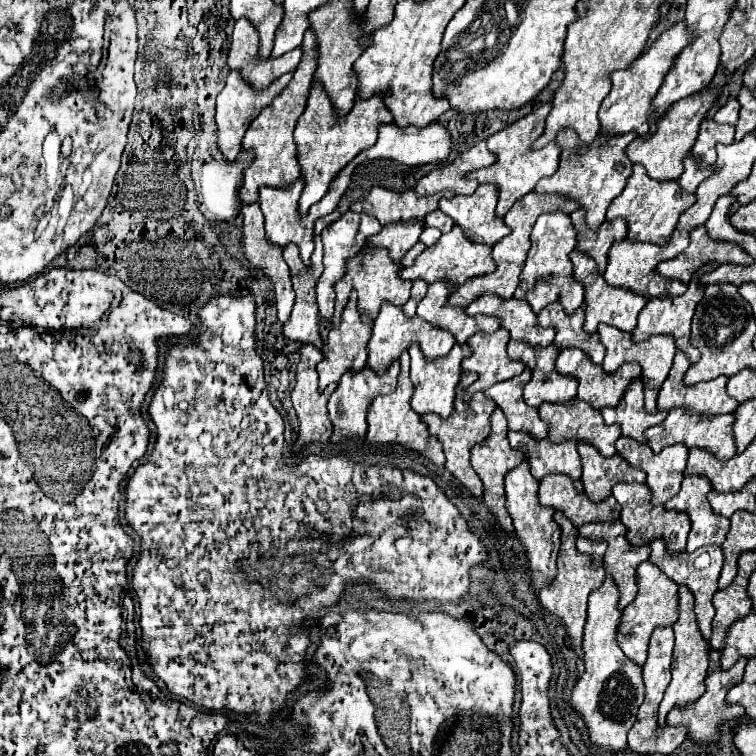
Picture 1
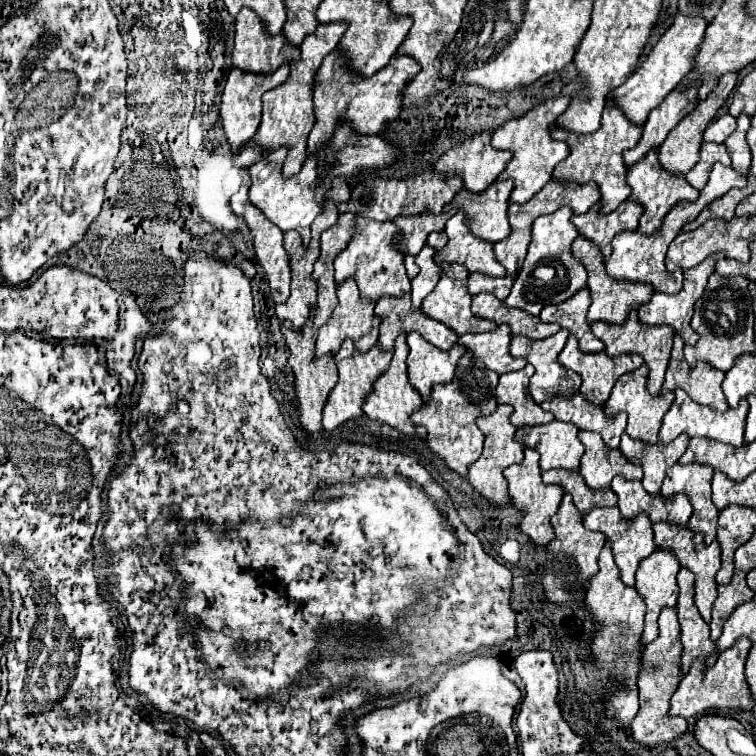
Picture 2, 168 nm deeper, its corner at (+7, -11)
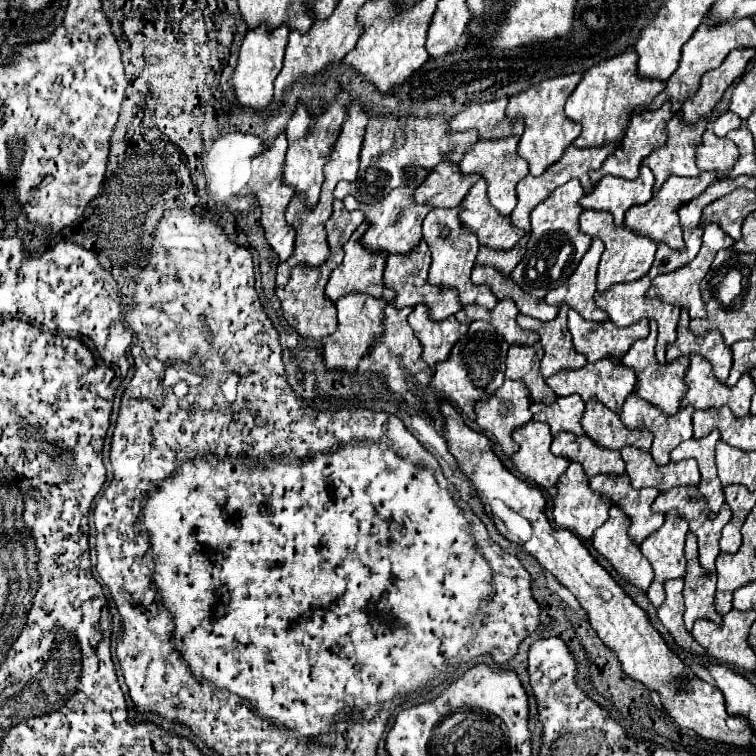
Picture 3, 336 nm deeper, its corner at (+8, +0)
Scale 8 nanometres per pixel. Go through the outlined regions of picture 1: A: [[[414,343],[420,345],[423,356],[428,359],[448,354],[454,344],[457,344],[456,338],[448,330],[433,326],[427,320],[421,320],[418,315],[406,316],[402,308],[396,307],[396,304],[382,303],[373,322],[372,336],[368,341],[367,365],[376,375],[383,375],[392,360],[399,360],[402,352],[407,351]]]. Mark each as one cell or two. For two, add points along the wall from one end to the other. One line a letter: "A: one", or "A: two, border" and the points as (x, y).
A: one

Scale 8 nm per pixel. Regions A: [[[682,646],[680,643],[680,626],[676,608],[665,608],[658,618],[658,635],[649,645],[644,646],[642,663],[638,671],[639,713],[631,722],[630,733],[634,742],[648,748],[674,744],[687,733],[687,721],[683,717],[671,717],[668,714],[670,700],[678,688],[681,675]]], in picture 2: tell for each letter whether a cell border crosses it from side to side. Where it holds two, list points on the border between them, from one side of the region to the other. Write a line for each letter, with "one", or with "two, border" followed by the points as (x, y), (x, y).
A: one

